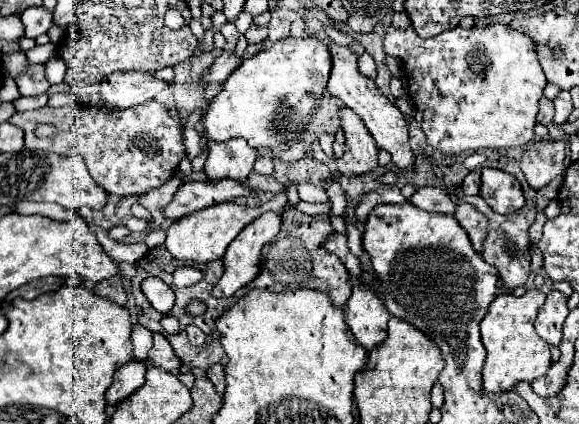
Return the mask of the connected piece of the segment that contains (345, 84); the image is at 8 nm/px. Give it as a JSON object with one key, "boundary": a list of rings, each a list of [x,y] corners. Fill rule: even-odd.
{"boundary":[[[328,45],[328,47],[330,47],[330,53],[332,53],[332,61],[334,61],[332,73],[330,73],[330,81],[328,81],[328,91],[332,95],[336,95],[346,107],[350,107],[356,115],[362,117],[362,121],[366,123],[368,131],[376,139],[378,147],[390,153],[392,163],[400,171],[414,171],[414,167],[416,167],[416,163],[414,163],[416,155],[410,149],[410,143],[408,143],[408,125],[406,125],[402,113],[398,111],[398,107],[392,105],[380,93],[380,89],[374,85],[372,79],[366,79],[364,75],[360,75],[358,63],[356,63],[356,55],[348,47],[340,47],[340,45]]]}

